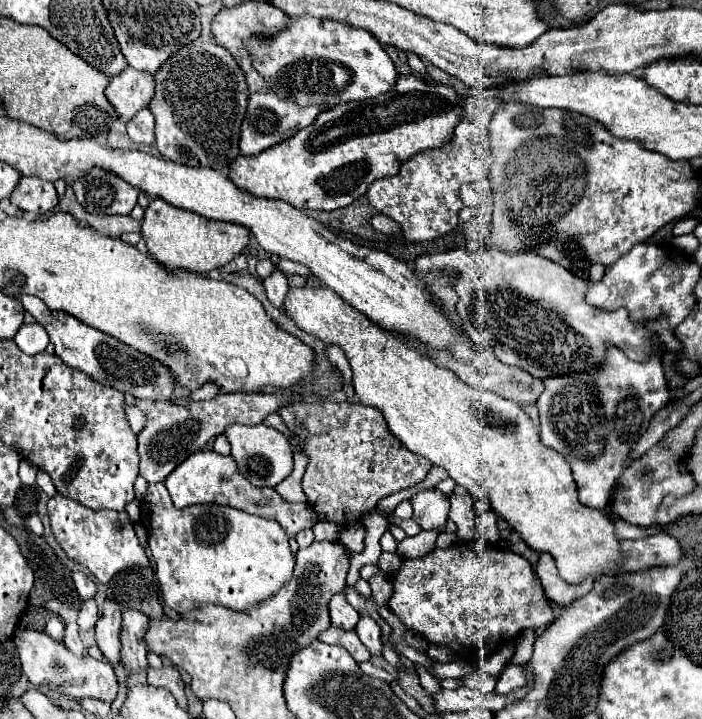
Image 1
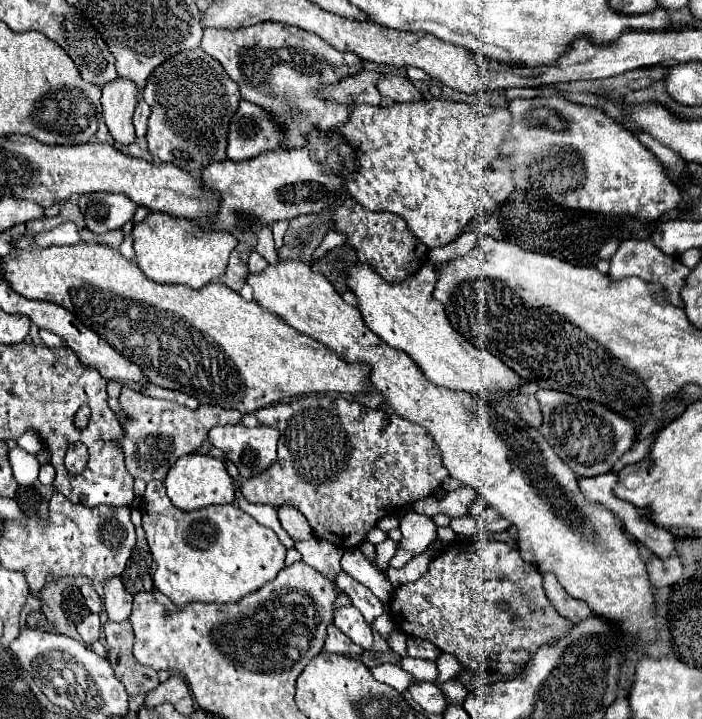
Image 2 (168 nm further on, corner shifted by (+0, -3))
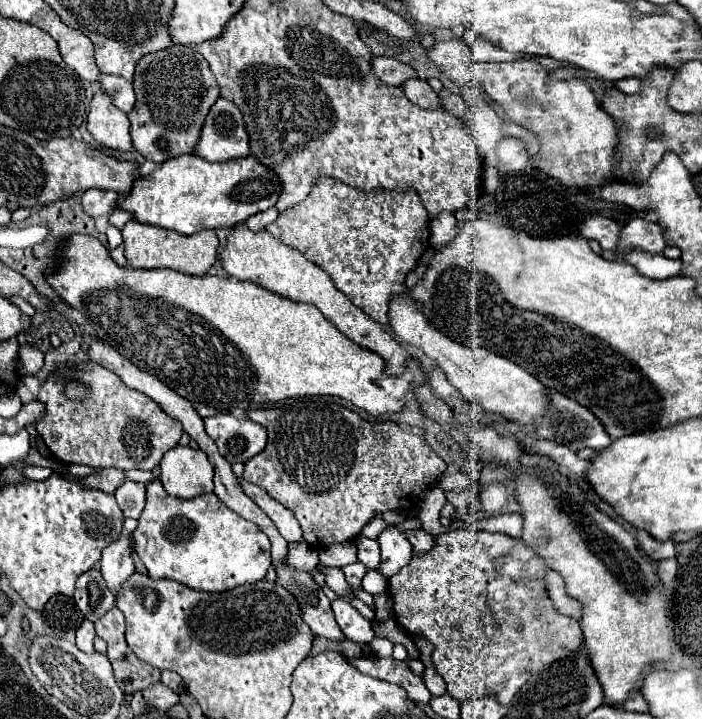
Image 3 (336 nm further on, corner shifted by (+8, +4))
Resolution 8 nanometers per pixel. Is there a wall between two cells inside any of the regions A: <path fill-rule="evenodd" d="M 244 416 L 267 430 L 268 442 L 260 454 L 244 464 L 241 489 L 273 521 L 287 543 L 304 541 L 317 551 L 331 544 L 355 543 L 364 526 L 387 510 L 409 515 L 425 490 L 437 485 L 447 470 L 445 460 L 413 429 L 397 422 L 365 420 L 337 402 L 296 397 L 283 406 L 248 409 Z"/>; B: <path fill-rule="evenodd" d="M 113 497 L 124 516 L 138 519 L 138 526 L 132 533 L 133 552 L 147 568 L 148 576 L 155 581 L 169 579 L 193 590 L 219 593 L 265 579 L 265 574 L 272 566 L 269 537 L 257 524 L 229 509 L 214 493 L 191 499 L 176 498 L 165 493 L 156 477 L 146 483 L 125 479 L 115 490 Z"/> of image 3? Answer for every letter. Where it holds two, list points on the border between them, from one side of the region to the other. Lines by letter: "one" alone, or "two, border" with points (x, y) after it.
A: two, border (241, 479), (258, 485), (274, 499), (286, 506), (300, 526), (302, 540)
B: two, border (144, 483), (145, 501), (138, 519)

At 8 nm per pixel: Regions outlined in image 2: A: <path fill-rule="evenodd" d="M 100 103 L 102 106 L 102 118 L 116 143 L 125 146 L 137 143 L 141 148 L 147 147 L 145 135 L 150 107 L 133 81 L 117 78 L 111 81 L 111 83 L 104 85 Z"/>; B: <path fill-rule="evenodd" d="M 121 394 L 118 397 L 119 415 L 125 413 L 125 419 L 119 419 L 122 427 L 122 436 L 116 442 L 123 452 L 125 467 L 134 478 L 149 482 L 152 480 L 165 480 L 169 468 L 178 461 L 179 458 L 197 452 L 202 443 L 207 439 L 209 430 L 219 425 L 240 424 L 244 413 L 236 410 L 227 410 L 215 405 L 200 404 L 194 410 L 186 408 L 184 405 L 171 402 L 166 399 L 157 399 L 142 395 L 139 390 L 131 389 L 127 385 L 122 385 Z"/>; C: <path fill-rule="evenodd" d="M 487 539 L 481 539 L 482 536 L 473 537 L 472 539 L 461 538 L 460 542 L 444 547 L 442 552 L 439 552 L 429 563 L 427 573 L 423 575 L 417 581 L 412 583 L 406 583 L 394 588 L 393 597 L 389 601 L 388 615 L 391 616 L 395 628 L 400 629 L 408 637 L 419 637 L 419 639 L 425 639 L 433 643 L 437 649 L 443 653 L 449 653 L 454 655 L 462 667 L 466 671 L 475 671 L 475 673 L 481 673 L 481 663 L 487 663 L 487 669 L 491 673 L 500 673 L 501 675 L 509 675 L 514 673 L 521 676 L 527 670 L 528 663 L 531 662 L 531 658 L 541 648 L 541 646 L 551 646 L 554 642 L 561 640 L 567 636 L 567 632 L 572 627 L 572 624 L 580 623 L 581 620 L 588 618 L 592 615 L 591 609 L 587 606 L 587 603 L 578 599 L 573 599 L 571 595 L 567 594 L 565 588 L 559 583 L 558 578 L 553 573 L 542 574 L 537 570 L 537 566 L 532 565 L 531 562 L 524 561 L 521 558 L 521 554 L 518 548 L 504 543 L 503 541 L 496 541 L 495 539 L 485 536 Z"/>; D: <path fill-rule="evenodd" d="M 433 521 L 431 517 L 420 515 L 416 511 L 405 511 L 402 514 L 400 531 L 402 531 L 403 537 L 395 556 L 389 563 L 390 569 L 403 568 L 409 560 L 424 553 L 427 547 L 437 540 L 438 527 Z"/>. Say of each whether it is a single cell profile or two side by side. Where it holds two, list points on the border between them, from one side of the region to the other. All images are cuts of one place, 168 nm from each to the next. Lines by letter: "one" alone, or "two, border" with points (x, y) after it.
A: two, border (140, 92), (137, 95), (136, 105), (131, 117), (136, 142)
B: one
C: two, border (542, 574), (542, 587), (546, 597), (552, 606), (571, 624)
D: one

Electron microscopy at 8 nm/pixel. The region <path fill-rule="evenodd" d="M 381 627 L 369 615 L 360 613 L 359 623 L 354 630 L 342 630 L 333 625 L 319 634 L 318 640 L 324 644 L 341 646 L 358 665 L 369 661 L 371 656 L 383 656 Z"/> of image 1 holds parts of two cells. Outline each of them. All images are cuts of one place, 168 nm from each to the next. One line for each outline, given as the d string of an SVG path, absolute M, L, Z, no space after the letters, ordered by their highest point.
M360 613L359 623L356 624L357 637L369 649L371 656L383 656L383 641L381 627L369 615Z
M329 625L325 631L319 634L318 640L324 642L324 644L341 646L348 654L351 654L351 657L354 658L358 665L371 659L369 649L367 649L367 647L363 645L363 642L361 642L361 639L357 637L357 631L355 631L355 629L347 631Z

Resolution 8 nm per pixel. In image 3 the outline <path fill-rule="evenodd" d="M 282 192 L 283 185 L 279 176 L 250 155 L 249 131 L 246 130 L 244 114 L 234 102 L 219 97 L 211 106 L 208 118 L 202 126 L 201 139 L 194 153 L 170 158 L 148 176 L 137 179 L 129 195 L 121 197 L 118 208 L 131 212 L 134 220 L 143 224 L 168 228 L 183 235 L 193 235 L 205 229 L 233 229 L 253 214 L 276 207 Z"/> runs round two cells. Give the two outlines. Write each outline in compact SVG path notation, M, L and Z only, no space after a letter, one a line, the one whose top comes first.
M219 97L211 106L194 153L208 162L226 162L250 155L249 131L246 130L244 114L234 102Z
M193 153L170 158L148 176L137 179L129 195L121 197L118 208L131 212L134 220L143 224L168 228L183 235L193 235L205 229L233 229L247 221L247 218L252 217L253 214L276 207L282 192L283 185L279 176L268 166L257 161L253 155L229 159L226 162L208 162Z

